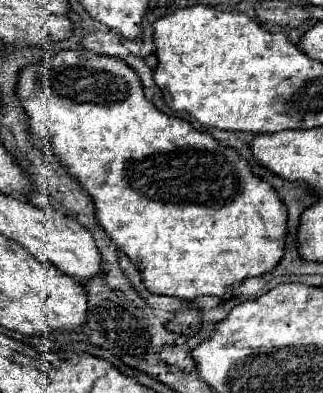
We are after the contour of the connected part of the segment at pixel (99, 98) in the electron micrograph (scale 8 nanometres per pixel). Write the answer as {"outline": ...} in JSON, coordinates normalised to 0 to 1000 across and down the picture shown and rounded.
{"outline":[[[189,127],[164,148],[146,148],[139,158],[115,158],[115,168],[90,168],[90,178],[65,178],[65,198],[53,209],[53,249],[77,280],[84,321],[90,321],[84,326],[90,356],[102,361],[102,372],[127,382],[133,356],[152,361],[158,382],[170,387],[176,407],[201,422],[207,443],[232,453],[251,468],[251,478],[288,504],[300,565],[319,575],[350,626],[387,651],[399,651],[399,662],[430,682],[437,712],[449,718],[467,748],[548,753],[567,763],[598,763],[610,753],[690,753],[721,723],[740,723],[746,712],[777,707],[777,702],[827,697],[870,662],[876,626],[882,626],[889,539],[864,499],[851,494],[851,483],[827,463],[802,458],[777,438],[771,417],[746,407],[728,382],[690,372],[690,387],[684,387],[684,366],[659,346],[604,331],[579,305],[492,285],[467,260],[455,260],[424,188],[375,148],[313,142],[276,127]]]}

